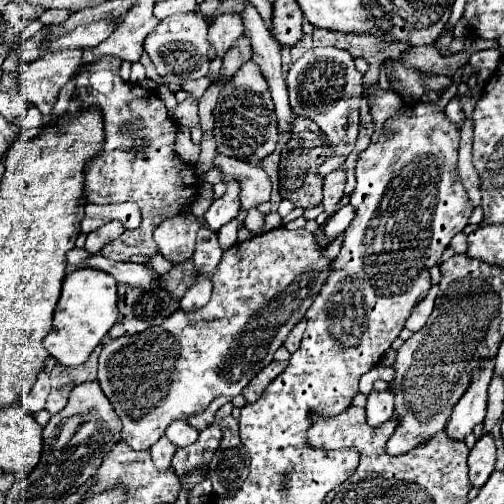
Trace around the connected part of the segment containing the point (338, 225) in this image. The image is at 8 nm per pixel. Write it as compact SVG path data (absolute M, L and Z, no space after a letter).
M344 204L334 216L330 216L324 232L326 232L328 236L336 238L340 232L344 232L344 230L348 228L348 224L352 222L352 218L354 218L354 208L350 208L348 204Z

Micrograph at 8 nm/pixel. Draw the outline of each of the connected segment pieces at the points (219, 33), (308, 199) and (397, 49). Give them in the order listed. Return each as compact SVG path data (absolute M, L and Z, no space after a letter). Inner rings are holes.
M222 14L208 28L208 44L216 56L224 56L226 50L242 36L244 26L238 14Z
M318 132L316 146L312 146L310 138L292 136L286 142L286 146L282 150L282 158L280 158L280 196L290 200L298 208L310 208L310 206L320 204L320 200L322 200L322 176L316 170L332 154L334 154L334 148L330 148L330 144L326 144L326 138L322 136L322 132Z
M316 28L314 34L314 46L334 46L348 50L354 58L362 56L370 68L380 68L382 60L392 58L396 60L408 46L398 42L384 42L376 36L362 36L362 34L342 34L342 32L330 32Z

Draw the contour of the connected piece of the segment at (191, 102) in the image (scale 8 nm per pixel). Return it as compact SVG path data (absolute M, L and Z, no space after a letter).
M190 94L184 102L176 106L176 122L182 126L198 126L200 128L200 116L198 116L198 100L194 94Z

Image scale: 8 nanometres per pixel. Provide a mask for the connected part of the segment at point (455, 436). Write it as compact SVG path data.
M486 362L478 372L474 372L472 384L466 394L452 408L450 422L446 426L446 434L452 440L464 440L476 424L482 424L486 418L486 392L492 380L494 362Z

